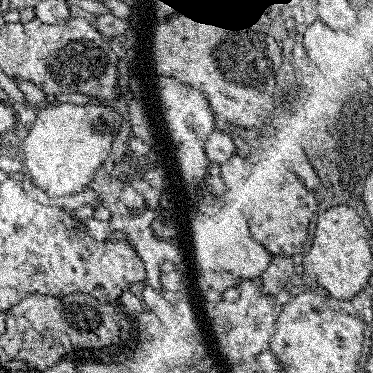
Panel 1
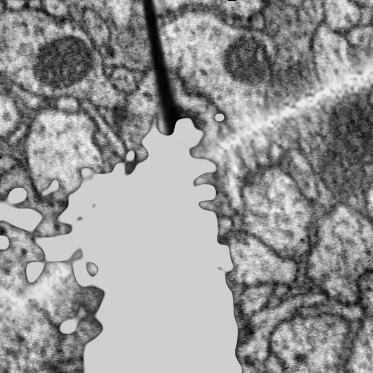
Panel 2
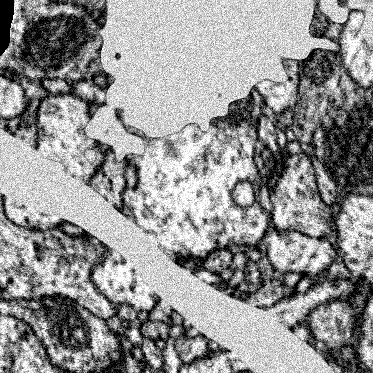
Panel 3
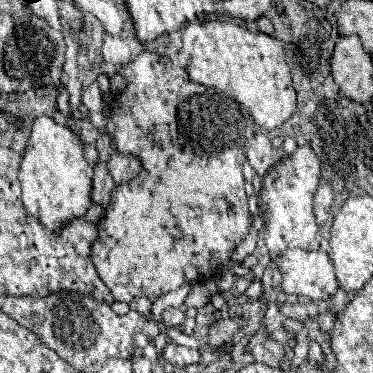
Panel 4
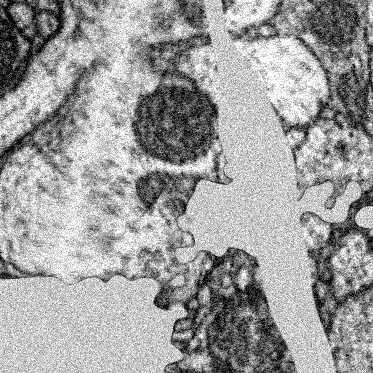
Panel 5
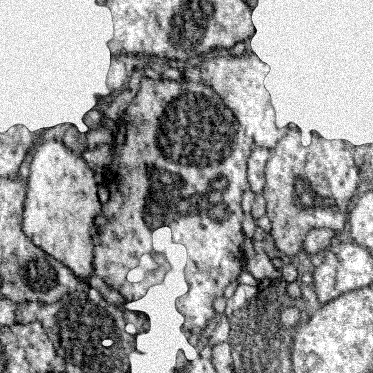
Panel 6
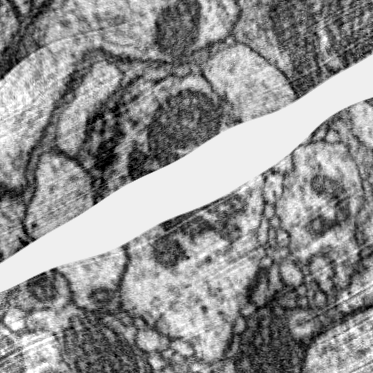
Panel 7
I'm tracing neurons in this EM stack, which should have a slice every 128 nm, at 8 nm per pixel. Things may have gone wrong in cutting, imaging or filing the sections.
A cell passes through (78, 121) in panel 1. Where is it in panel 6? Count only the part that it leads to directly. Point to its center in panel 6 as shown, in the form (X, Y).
(59, 211)

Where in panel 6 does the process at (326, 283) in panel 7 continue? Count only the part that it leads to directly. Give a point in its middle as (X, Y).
(319, 240)

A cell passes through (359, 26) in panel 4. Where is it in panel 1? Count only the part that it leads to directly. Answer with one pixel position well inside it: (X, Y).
(336, 13)

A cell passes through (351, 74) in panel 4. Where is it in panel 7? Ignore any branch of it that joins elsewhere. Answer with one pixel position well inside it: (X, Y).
(370, 128)

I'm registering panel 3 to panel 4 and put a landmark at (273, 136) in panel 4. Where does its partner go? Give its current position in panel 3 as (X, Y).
(281, 125)

